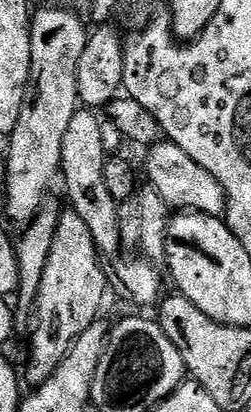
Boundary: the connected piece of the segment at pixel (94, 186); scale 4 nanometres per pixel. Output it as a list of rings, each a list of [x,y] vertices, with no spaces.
[[[79,110],[75,114],[75,118],[71,118],[71,123],[67,125],[67,135],[63,137],[63,154],[61,155],[60,175],[65,176],[65,192],[69,195],[68,207],[75,214],[79,214],[79,218],[83,218],[83,223],[87,226],[87,230],[91,230],[91,238],[97,247],[97,255],[101,257],[102,265],[107,269],[107,284],[110,289],[113,288],[126,300],[129,304],[134,304],[134,309],[145,310],[141,308],[149,308],[158,303],[162,299],[161,292],[161,276],[148,264],[145,260],[136,260],[138,257],[133,254],[126,254],[121,247],[121,239],[119,238],[119,214],[117,213],[119,201],[111,198],[111,193],[107,190],[107,178],[105,177],[105,162],[107,153],[103,146],[103,123],[102,117],[99,118],[98,113],[93,110]]]

